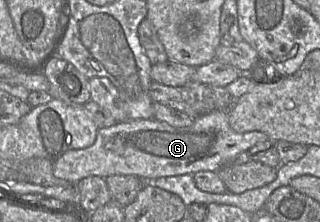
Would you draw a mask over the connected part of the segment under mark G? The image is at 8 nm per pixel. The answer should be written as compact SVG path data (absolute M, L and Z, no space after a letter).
M215 110L194 119L187 127L174 127L156 119L118 122L99 128L93 145L68 150L53 162L53 174L71 184L84 178L112 175L133 175L146 182L157 178L195 174L199 171L218 172L242 152L269 138L260 131L238 133L229 124L228 110Z

